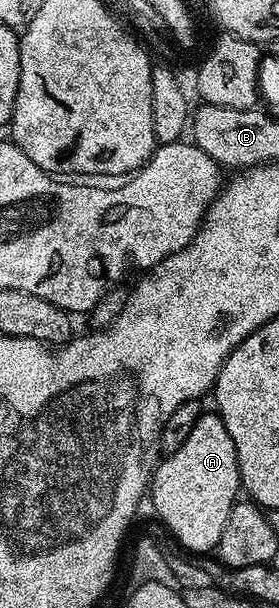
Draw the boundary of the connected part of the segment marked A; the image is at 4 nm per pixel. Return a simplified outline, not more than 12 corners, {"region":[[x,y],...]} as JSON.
{"region":[[220,414],[151,479],[161,526],[216,551],[241,489]]}

